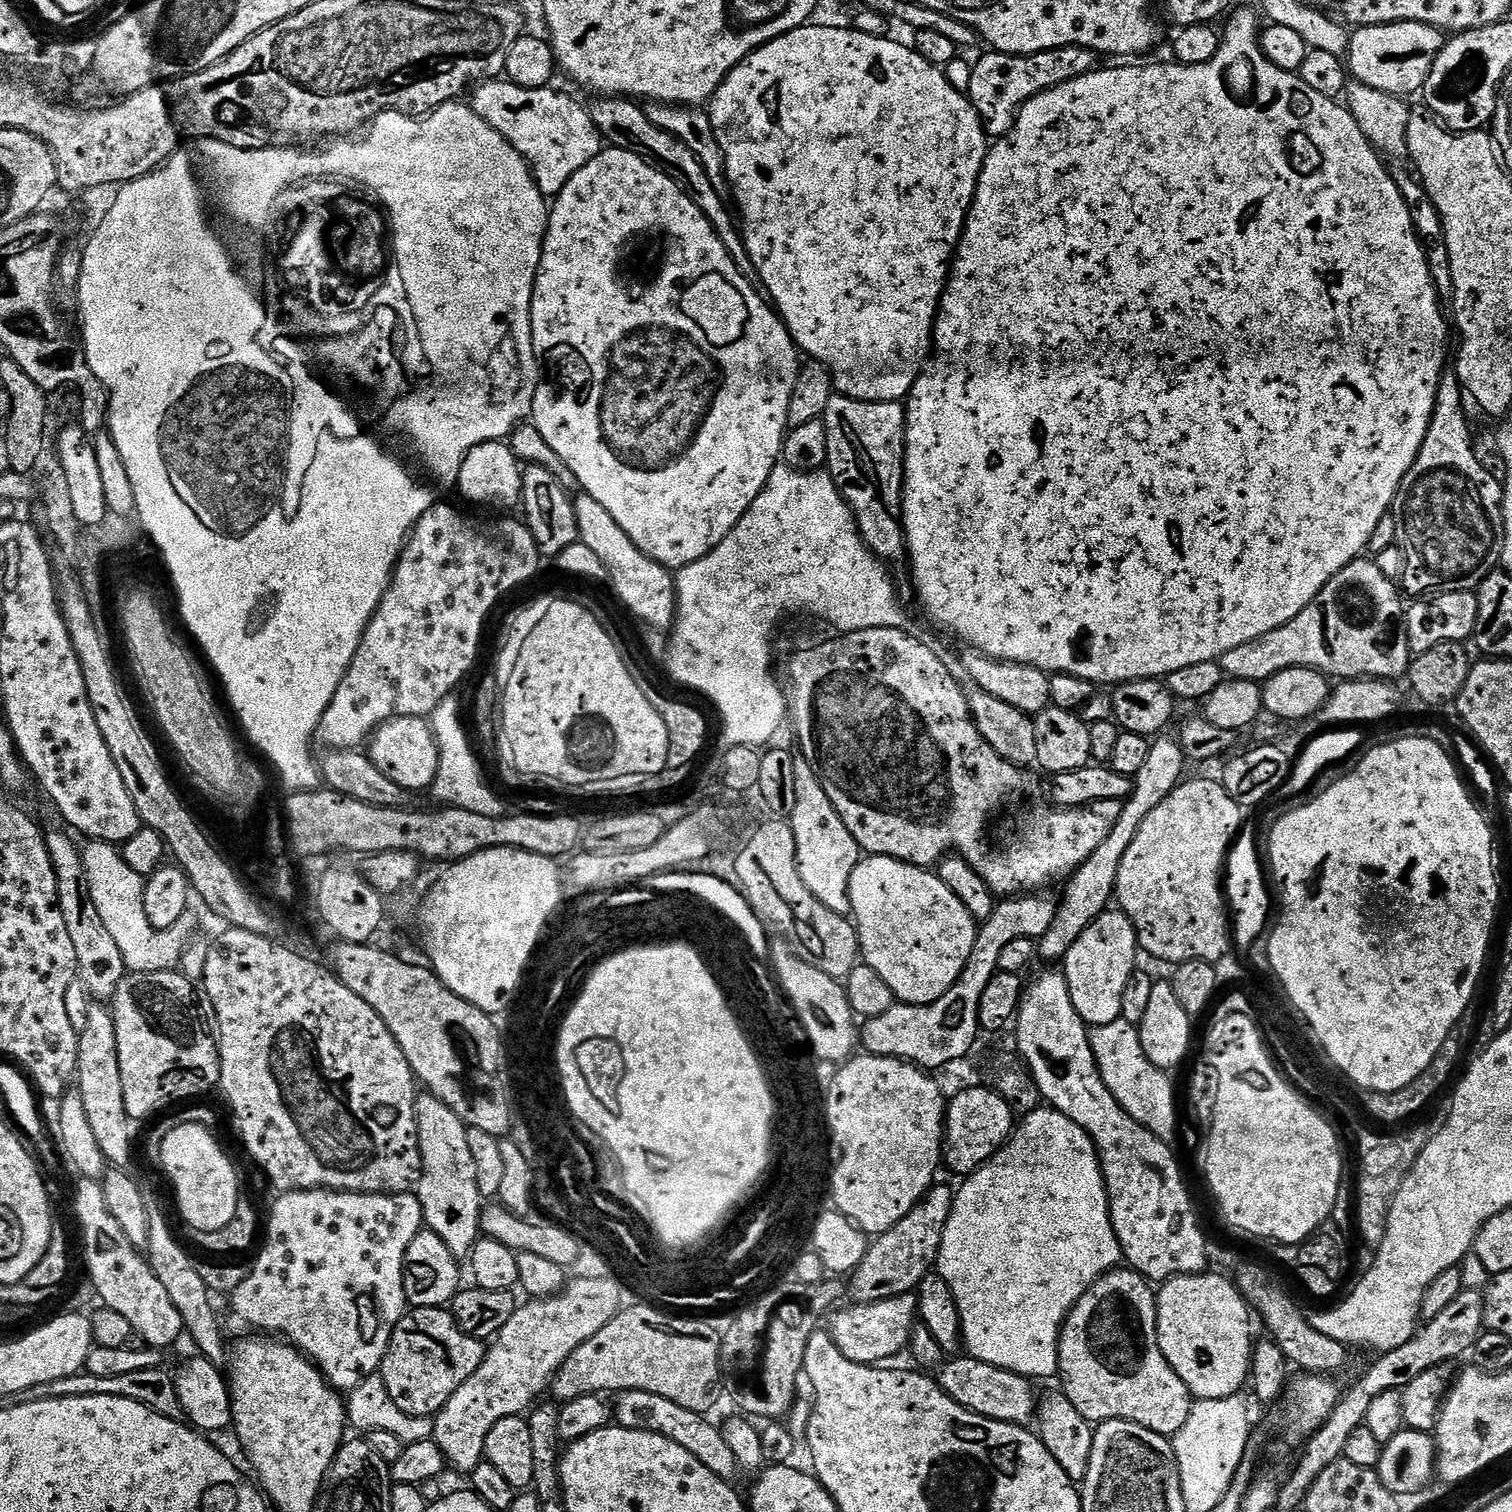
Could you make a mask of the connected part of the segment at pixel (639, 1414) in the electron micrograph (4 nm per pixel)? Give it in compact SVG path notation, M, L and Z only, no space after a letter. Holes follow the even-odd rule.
M626 1391L615 1399L613 1407L613 1419L619 1427L624 1429L645 1430L646 1433L662 1434L678 1443L683 1449L689 1450L698 1461L716 1477L722 1477L726 1481L733 1481L738 1465L730 1446L722 1438L719 1427L713 1426L701 1413L686 1410L678 1406L670 1399L662 1398L658 1394L650 1394L648 1391ZM617 1400L617 1401L616 1401Z

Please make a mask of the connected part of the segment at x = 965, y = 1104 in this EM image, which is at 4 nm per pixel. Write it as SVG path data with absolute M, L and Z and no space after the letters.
M979 1086L949 1099L944 1121L943 1167L945 1164L950 1171L957 1172L960 1178L971 1176L1004 1147L1014 1131L1012 1119L1014 1113L1011 1106L988 1088Z

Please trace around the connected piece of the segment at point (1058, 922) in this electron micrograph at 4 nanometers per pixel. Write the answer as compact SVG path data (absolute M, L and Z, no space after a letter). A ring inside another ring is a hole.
M1168 734L1153 739L1148 746L1148 753L1138 770L1138 774L1131 781L1128 799L1120 805L1120 813L1102 844L1086 862L1082 862L1075 872L1071 873L1067 881L1068 889L1064 897L1056 904L1056 913L1050 926L1038 938L1038 956L1044 960L1059 961L1068 952L1070 946L1078 940L1082 930L1094 922L1101 914L1109 911L1114 900L1116 890L1116 874L1122 854L1134 840L1134 834L1142 826L1146 814L1154 810L1154 806L1161 804L1169 794L1185 779L1184 764L1186 757L1180 748L1179 739L1168 737ZM1161 739L1161 740L1160 740ZM1072 880L1072 881L1071 881ZM1109 903L1109 904L1108 904Z

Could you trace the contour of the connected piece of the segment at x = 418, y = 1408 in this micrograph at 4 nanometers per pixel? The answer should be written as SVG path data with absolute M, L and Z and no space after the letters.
M412 1308L394 1326L388 1349L384 1351L384 1361L380 1363L378 1377L385 1384L389 1398L398 1410L410 1417L435 1417L446 1406L446 1402L482 1366L486 1351L485 1341L476 1340L456 1327L450 1311L444 1308Z

